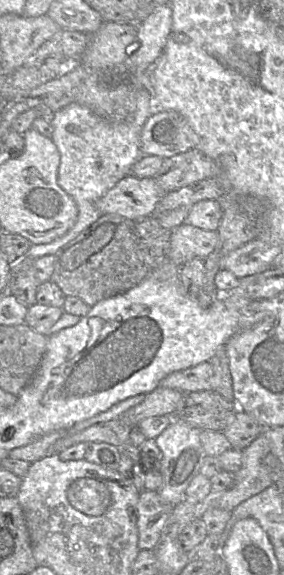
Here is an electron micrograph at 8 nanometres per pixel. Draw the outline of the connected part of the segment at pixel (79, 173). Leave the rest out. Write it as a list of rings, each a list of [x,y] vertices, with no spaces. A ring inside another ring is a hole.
[[[148,89],[138,91],[135,111],[120,121],[100,118],[78,103],[71,103],[55,112],[51,138],[60,153],[58,184],[77,204],[78,216],[73,227],[61,237],[50,243],[31,244],[29,256],[36,259],[44,255],[55,255],[62,246],[76,238],[102,215],[97,201],[118,181],[130,174],[132,166],[143,155],[140,149],[140,133],[152,114],[153,96]]]

